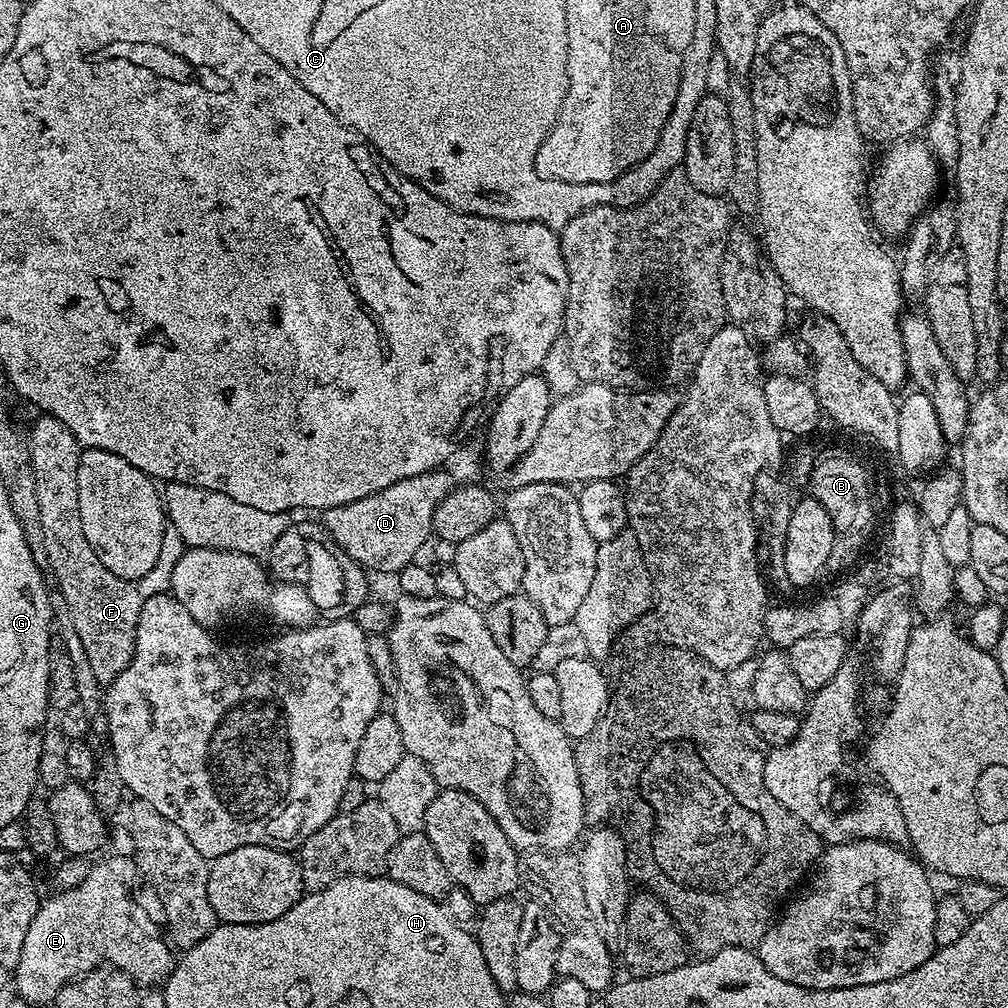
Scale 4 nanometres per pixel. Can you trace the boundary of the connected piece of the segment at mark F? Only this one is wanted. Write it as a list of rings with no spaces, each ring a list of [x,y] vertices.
[[[37,415],[32,429],[26,432],[28,465],[34,474],[34,494],[38,494],[38,522],[42,522],[42,542],[46,542],[46,558],[54,570],[58,595],[66,602],[74,630],[86,649],[90,670],[102,686],[110,685],[134,658],[134,642],[138,630],[138,614],[142,592],[131,580],[114,574],[98,558],[94,546],[86,542],[82,530],[82,514],[78,502],[78,470],[82,446],[78,438],[58,418]]]

